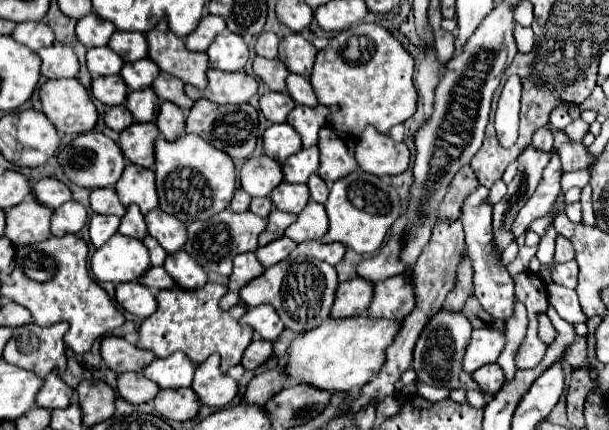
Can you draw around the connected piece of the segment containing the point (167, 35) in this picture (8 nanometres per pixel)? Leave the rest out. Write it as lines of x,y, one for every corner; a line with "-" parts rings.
166,18
154,30
146,32
146,40
148,56
160,66
160,70
180,78
184,84
192,84
200,90
206,88
208,54
186,50
184,40
170,32

